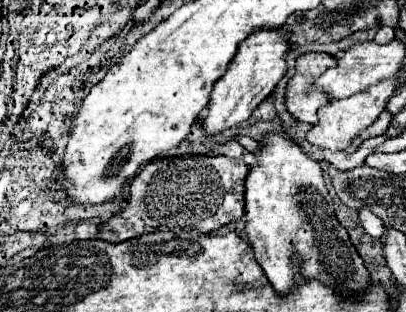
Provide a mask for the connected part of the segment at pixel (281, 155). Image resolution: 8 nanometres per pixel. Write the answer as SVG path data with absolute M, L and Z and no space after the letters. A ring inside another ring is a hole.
M267 132L259 142L263 148L255 150L257 164L253 164L245 178L245 232L249 236L249 244L255 252L255 258L269 282L279 294L287 294L291 290L291 282L297 270L303 272L305 278L319 278L323 284L333 288L339 294L359 294L371 284L369 272L363 266L361 256L355 252L355 246L349 240L347 230L339 224L333 212L333 200L323 180L323 168L317 160L305 154L291 138L285 138L277 132Z

